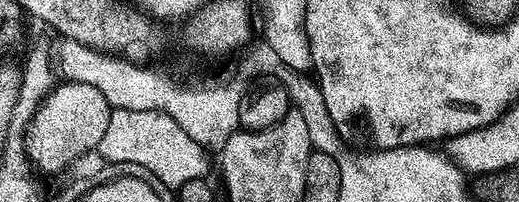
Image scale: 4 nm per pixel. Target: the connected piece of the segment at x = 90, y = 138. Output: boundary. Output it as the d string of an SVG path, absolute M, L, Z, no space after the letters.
M72 81L62 83L47 96L28 128L26 148L34 166L40 170L59 171L78 155L83 155L86 151L94 152L101 137L105 137L105 129L113 110L100 89Z

